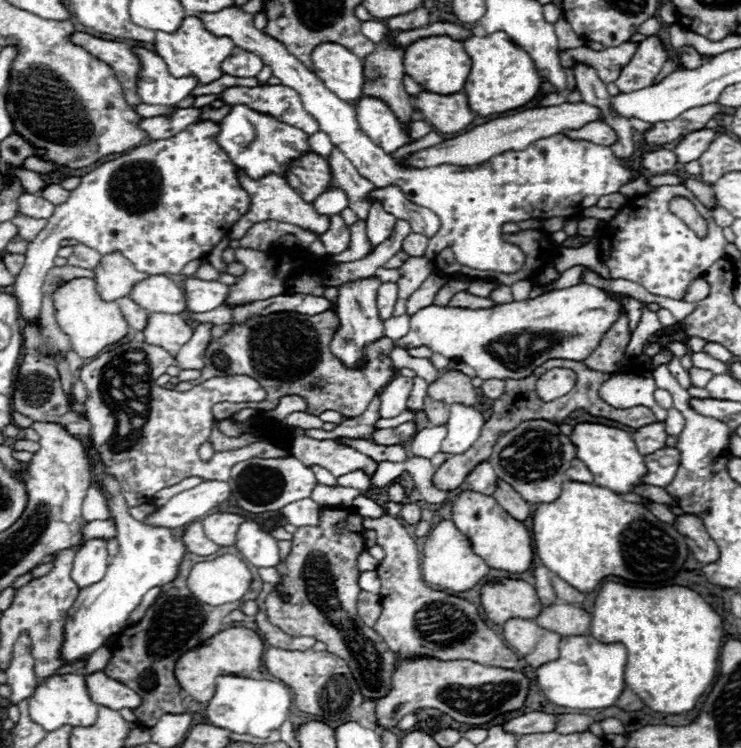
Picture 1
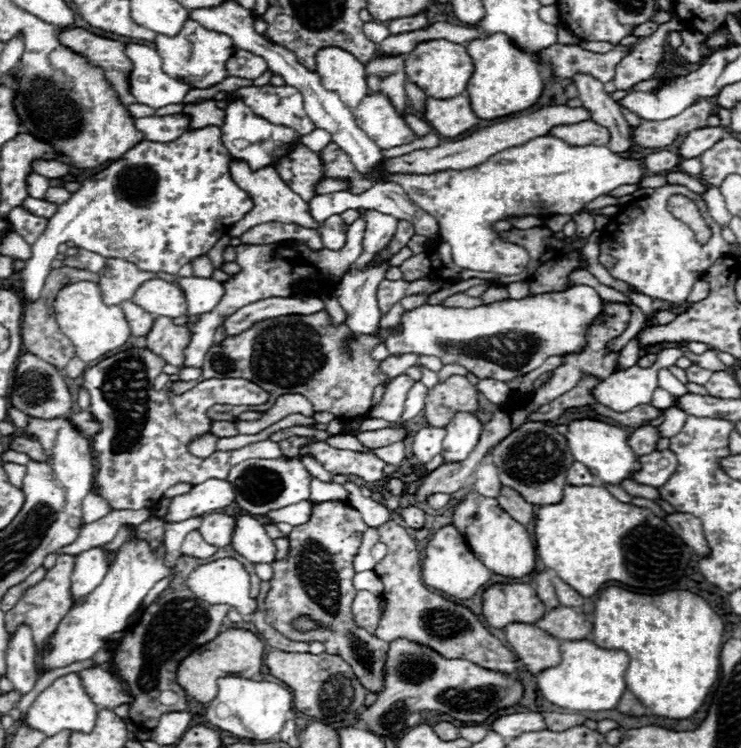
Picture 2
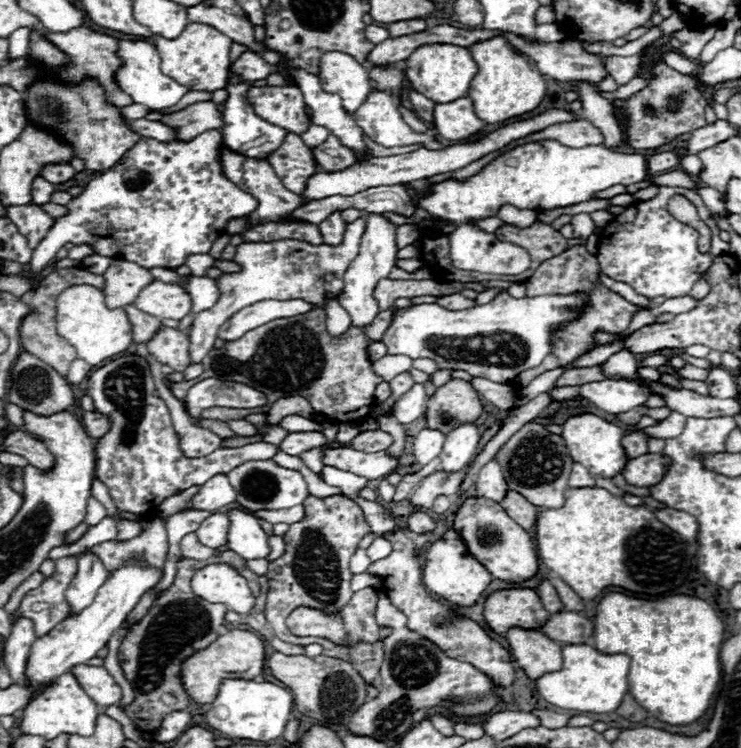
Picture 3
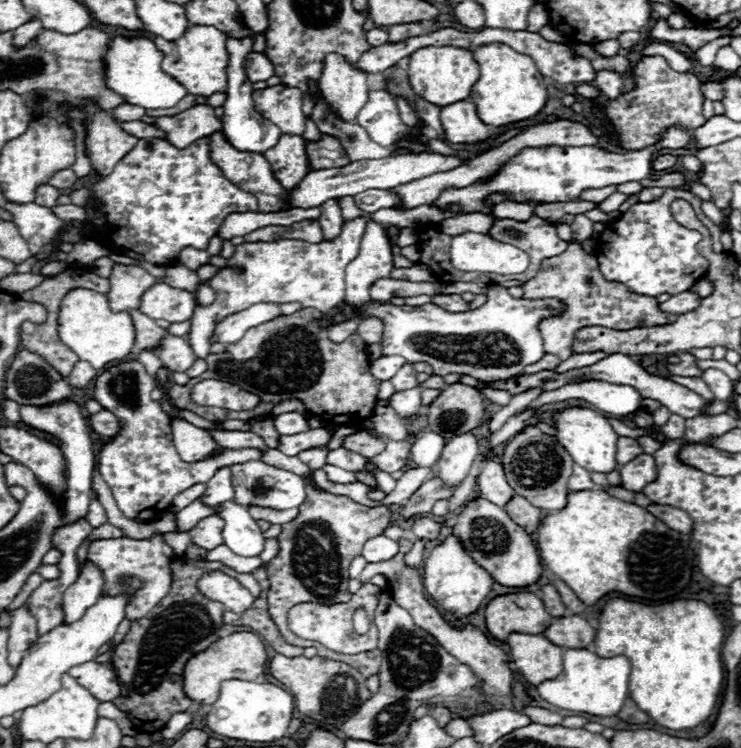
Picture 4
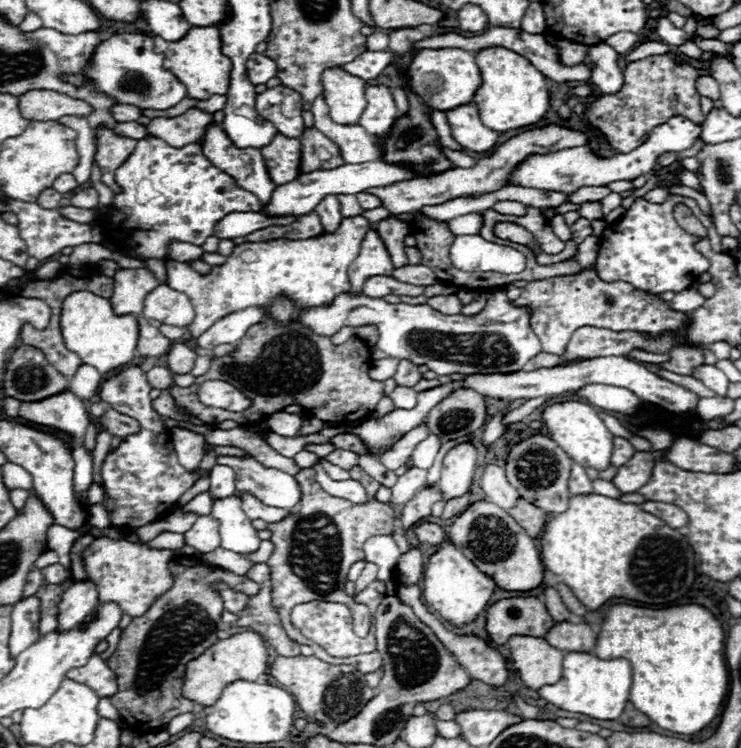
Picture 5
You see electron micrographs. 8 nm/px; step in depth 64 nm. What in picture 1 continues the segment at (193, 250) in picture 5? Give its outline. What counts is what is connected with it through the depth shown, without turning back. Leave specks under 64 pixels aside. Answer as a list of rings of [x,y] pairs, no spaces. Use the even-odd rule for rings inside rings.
[[[204,262],[204,264],[198,268],[198,272],[194,274],[194,278],[200,278],[200,280],[218,280],[218,278],[220,278],[220,272],[214,270],[208,262]]]

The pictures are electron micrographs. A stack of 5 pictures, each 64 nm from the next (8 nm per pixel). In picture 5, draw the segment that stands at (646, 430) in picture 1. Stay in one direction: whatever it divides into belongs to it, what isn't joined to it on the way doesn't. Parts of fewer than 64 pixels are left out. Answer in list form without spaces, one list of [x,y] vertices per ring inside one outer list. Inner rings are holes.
[[[614,438],[614,450],[612,450],[612,466],[624,466],[634,456],[634,446],[626,438]]]

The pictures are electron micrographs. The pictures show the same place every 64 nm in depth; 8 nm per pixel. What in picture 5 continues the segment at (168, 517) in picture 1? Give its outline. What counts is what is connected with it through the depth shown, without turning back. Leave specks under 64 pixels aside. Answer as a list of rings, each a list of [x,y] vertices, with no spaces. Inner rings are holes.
[[[216,464],[210,472],[210,496],[212,500],[228,498],[234,494],[234,470],[222,464]]]

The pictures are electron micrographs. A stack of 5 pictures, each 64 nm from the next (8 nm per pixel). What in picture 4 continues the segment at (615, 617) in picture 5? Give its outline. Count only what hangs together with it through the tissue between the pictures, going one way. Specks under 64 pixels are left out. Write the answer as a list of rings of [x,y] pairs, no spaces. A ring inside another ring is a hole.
[[[610,598],[598,618],[594,652],[626,656],[632,664],[630,698],[660,726],[686,730],[702,724],[714,710],[724,682],[724,626],[714,610],[700,600],[672,600],[646,606]]]

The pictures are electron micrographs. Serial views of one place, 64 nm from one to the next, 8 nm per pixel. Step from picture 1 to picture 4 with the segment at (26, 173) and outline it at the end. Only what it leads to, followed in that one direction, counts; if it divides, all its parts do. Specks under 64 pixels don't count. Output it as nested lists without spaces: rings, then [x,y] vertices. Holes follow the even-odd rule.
[[[40,184],[36,190],[38,192],[36,192],[36,200],[34,202],[42,204],[42,206],[48,206],[48,208],[52,208],[56,204],[56,198],[60,196],[60,192],[50,184]]]

